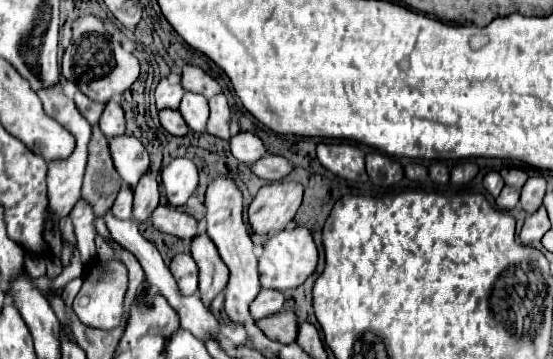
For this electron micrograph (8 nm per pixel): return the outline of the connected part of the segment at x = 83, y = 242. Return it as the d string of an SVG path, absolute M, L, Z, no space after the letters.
M78 201L78 207L74 207L70 211L70 219L72 219L72 225L74 225L76 247L80 251L82 265L88 265L96 255L94 239L96 239L98 231L94 227L94 211L86 201Z

